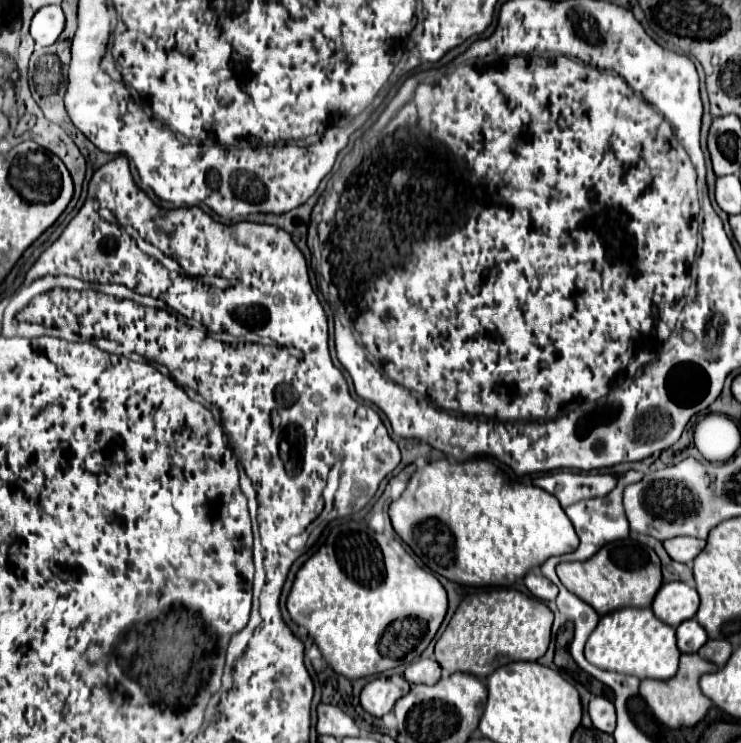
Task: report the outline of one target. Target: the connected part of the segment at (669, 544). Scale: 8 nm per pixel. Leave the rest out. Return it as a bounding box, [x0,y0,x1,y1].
[664,537,706,563]

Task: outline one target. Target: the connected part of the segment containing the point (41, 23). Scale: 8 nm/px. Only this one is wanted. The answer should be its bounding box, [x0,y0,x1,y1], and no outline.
[30,5,64,47]

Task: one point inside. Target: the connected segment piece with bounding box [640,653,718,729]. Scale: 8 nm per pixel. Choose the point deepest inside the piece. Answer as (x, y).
(678, 702)

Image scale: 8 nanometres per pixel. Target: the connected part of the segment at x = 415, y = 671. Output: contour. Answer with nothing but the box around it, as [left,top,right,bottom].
[404,659,440,685]

